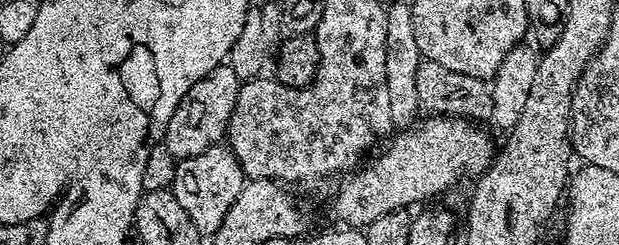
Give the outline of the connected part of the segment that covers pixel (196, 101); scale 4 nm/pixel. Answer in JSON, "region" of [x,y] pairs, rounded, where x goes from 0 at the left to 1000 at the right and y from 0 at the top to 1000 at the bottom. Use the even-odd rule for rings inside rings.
{"region":[[[359,265],[341,282],[334,314],[315,331],[315,347],[302,363],[296,412],[289,412],[289,445],[283,445],[276,494],[270,494],[270,543],[263,571],[267,600],[276,608],[288,657],[349,600],[365,563],[391,335],[391,310],[384,306],[378,273]]]}

